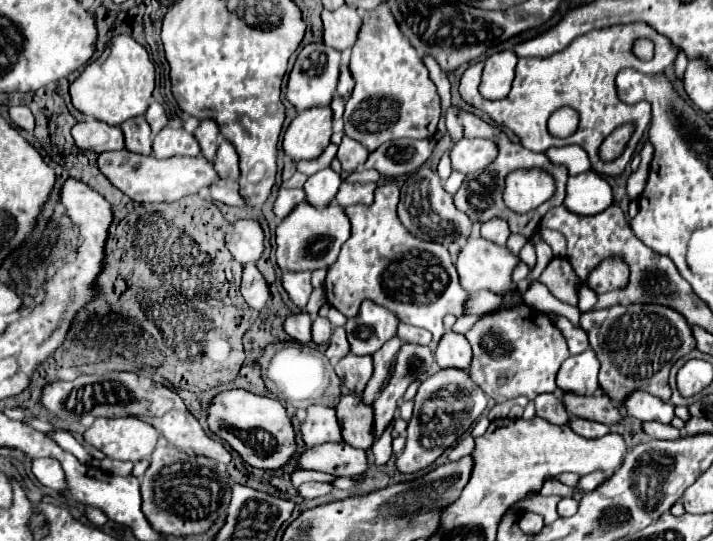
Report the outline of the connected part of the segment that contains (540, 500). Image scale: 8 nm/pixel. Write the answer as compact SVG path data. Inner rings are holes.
M540 494L524 499L512 505L512 509L525 512L534 512L544 518L545 525L552 524L559 518L557 513L557 504L562 499L560 496L542 496Z

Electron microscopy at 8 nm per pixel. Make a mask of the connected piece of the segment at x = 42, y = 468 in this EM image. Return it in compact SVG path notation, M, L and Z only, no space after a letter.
M35 459L33 461L33 475L49 489L55 489L55 491L67 489L65 473L63 473L61 465L57 463L57 459Z

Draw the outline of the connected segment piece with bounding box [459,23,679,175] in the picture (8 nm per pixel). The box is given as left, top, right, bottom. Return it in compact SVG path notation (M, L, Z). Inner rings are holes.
M629 23L629 25L613 25L607 29L597 29L597 31L589 31L581 37L577 37L567 49L551 55L551 57L531 57L531 59L519 59L517 63L517 75L513 81L513 89L511 93L501 99L501 101L489 101L483 99L481 93L477 91L479 87L479 79L481 79L483 71L483 62L471 65L463 75L461 75L461 85L459 85L459 93L461 99L475 107L481 109L483 113L487 113L495 123L511 129L521 145L529 151L545 151L551 146L565 146L571 144L581 145L589 159L593 169L597 173L607 173L607 175L619 175L623 173L625 165L631 161L631 155L635 151L637 141L641 139L641 135L645 133L649 121L651 121L651 105L647 101L635 103L635 105L625 105L621 103L621 99L617 97L615 91L615 77L621 69L631 67L637 69L641 73L659 73L665 71L677 57L679 47L675 47L669 39L665 39L665 35L657 33L651 25L647 23ZM639 37L647 37L655 43L655 57L651 61L641 61L631 53L633 41ZM559 107L573 107L575 111L579 111L581 121L579 121L579 129L571 137L567 139L557 139L547 131L547 119L549 115L559 109ZM625 123L633 123L635 131L631 135L631 141L625 147L625 153L619 155L615 161L603 161L599 157L599 147L605 141L605 138L615 131L617 127L625 125Z

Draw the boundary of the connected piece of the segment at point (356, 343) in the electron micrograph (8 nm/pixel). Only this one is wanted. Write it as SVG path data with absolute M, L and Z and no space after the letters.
M363 301L357 317L345 325L351 353L373 355L387 339L397 335L397 317L373 301Z

